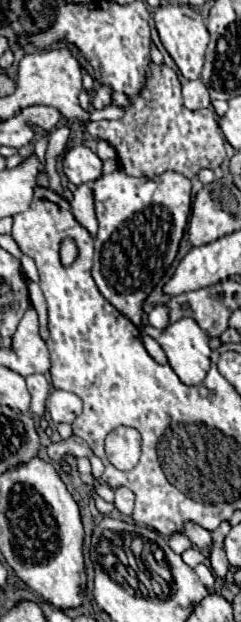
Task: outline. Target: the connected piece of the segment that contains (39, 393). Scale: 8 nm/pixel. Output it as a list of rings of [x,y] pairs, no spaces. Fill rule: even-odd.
[[[28,375],[26,377],[26,383],[28,383],[28,389],[30,389],[30,395],[32,395],[32,407],[30,411],[36,413],[38,417],[44,415],[44,401],[46,401],[46,395],[48,395],[48,381],[44,375]]]

